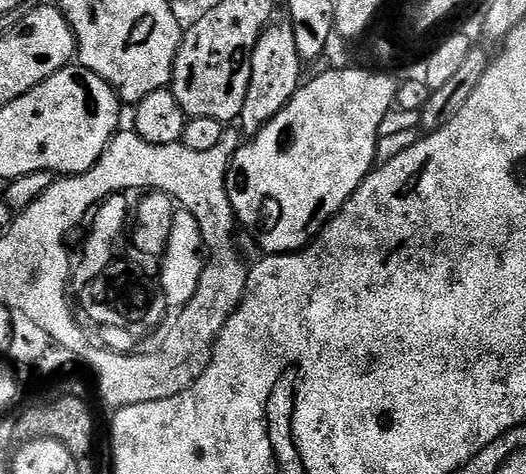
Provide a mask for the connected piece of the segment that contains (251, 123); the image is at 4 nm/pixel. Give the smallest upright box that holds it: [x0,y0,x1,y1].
[238,27,302,134]

